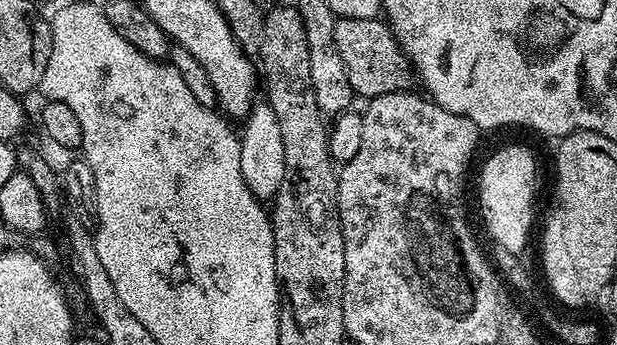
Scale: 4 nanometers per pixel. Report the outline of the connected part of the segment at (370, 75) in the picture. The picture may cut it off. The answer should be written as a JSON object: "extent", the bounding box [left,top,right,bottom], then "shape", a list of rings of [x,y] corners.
{"extent":[335,19,415,98],"shape":[[[338,19],[335,26],[335,50],[339,50],[339,58],[343,58],[347,82],[358,97],[372,98],[392,92],[403,92],[412,85],[409,83],[414,83],[415,73],[409,59],[384,19]]]}

